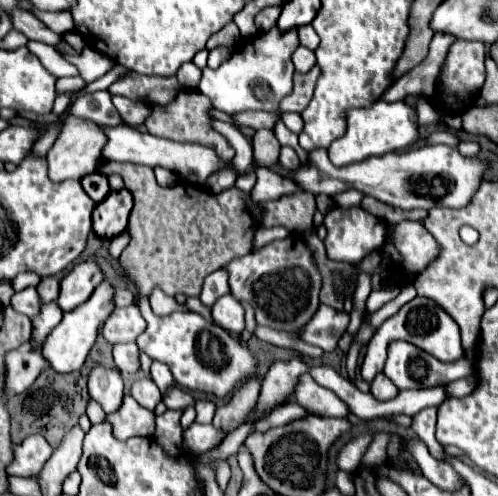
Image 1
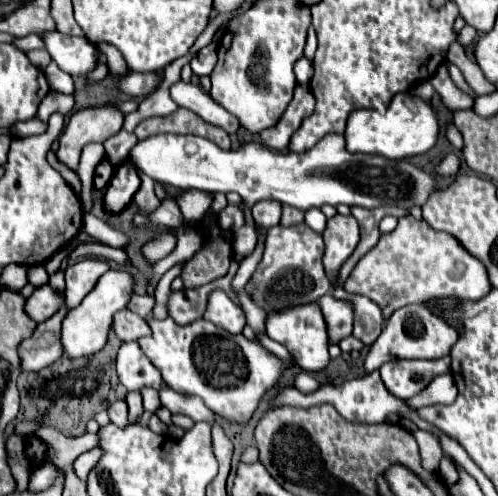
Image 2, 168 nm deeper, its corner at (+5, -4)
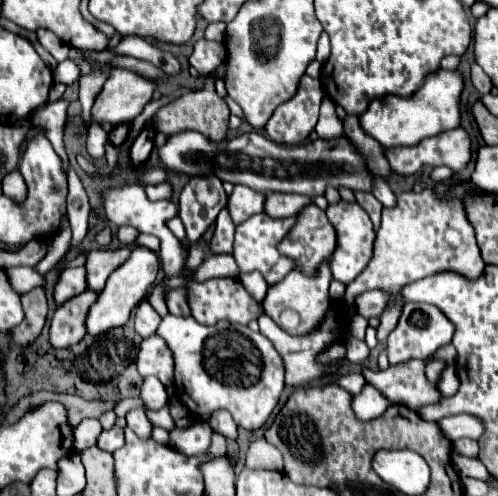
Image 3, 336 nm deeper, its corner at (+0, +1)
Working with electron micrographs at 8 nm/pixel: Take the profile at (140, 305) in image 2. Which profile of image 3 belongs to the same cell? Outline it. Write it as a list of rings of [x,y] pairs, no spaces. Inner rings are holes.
[[[180,287],[174,289],[174,291],[170,291],[170,293],[166,295],[166,305],[168,305],[168,311],[170,311],[172,315],[180,315],[180,317],[188,317],[188,315],[190,315],[188,303],[186,303],[186,299],[184,299],[184,291],[180,291]]]

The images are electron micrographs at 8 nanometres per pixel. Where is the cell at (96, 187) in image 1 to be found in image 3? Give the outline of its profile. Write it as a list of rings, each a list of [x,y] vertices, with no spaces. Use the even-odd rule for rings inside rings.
[[[122,123],[122,125],[118,125],[118,127],[114,127],[112,131],[110,131],[110,143],[112,145],[122,145],[126,139],[128,139],[128,133],[130,133],[130,125],[128,123]]]

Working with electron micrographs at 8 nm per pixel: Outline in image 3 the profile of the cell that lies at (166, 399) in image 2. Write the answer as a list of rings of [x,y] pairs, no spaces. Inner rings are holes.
[[[216,411],[216,415],[212,415],[208,419],[208,423],[216,433],[224,435],[226,439],[236,439],[238,437],[238,425],[234,423],[234,419],[228,411]]]

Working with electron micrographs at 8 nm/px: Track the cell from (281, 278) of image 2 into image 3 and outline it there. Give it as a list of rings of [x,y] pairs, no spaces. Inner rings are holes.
[[[310,203],[302,209],[298,223],[278,249],[282,255],[294,259],[296,267],[302,267],[302,271],[316,271],[316,267],[320,267],[320,263],[336,249],[336,231],[326,213]]]

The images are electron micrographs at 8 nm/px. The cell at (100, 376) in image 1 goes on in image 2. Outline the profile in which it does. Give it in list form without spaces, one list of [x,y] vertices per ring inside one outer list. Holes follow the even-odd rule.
[[[115,400],[107,406],[107,414],[111,418],[113,424],[117,424],[119,428],[127,426],[127,404],[123,400]]]

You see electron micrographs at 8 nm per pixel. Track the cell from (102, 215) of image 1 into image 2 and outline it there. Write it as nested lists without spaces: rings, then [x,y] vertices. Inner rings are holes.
[[[121,164],[109,186],[105,188],[105,196],[103,196],[103,210],[107,214],[119,214],[123,212],[129,204],[131,204],[131,198],[133,194],[137,192],[139,188],[139,176],[135,172],[135,168],[131,164]]]

